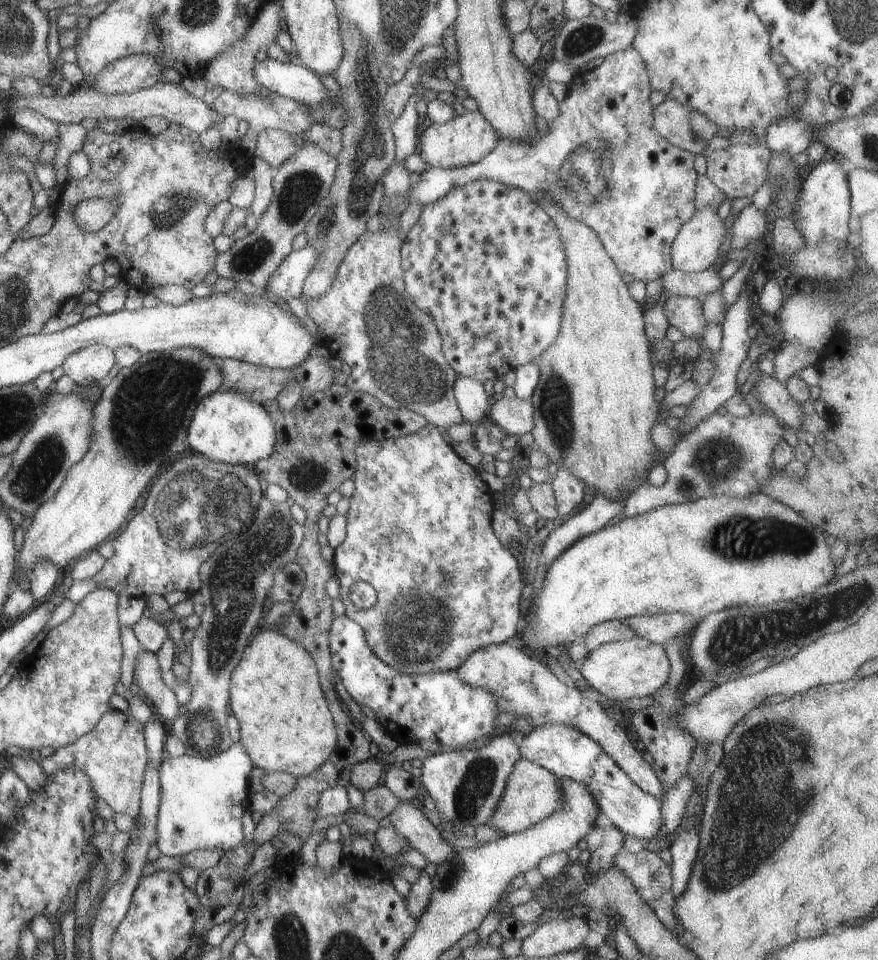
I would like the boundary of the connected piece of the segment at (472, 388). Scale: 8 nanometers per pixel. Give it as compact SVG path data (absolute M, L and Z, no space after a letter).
M459 376L455 380L453 391L463 418L473 426L480 424L488 417L486 410L490 402L485 397L486 390L484 390L483 382Z

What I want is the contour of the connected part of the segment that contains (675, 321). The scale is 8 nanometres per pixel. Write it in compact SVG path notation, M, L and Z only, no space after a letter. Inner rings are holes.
M684 295L669 296L664 302L664 314L666 320L685 337L698 344L704 343L702 330L708 326L708 322L704 316L703 299Z

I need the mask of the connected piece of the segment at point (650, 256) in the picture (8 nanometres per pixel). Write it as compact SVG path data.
M632 46L622 52L608 54L602 64L592 70L581 71L568 87L565 99L559 102L558 116L548 122L548 134L539 133L538 136L530 136L528 140L510 140L498 135L494 150L478 164L451 169L427 167L425 172L420 173L420 181L408 188L406 202L398 206L388 204L388 208L379 210L379 218L396 218L412 202L423 208L446 196L451 188L458 188L480 178L490 178L508 187L522 189L533 197L548 194L554 204L562 208L562 212L574 220L580 220L598 234L600 242L621 274L626 272L645 283L664 276L673 269L672 243L682 224L686 224L696 211L695 155L670 144L654 128L654 108L650 104L650 93L653 90L648 70L642 56Z

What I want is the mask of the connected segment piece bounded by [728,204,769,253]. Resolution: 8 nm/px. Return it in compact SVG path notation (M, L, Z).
M754 204L745 206L732 226L732 242L730 242L728 253L746 248L750 242L760 240L768 227L766 224L768 215L769 212L757 209Z

